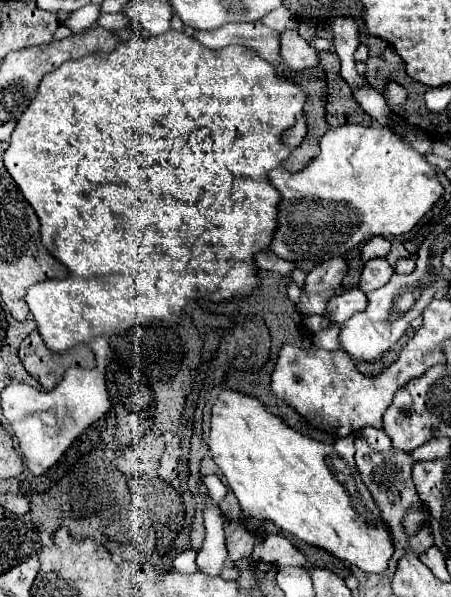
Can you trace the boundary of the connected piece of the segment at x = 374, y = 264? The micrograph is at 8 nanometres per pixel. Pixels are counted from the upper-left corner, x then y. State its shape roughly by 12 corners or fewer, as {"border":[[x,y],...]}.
{"border":[[385,258],[369,260],[361,272],[365,294],[385,286],[393,268]]}

